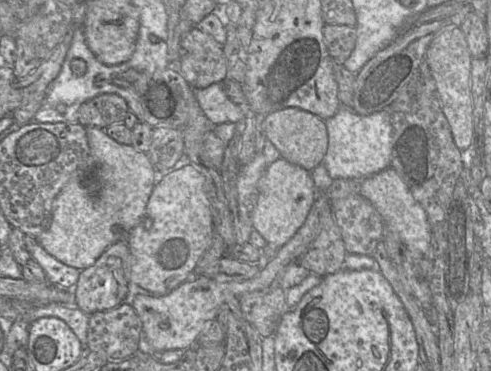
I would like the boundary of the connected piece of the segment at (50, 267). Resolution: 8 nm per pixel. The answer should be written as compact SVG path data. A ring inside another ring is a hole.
M40 244L29 247L29 253L44 269L47 281L55 286L73 290L81 270L68 266L50 255Z

